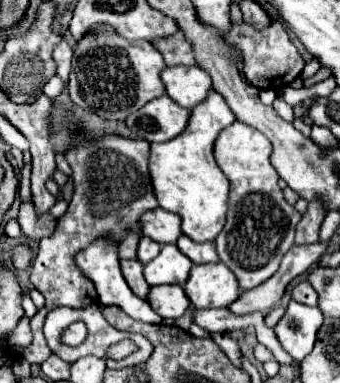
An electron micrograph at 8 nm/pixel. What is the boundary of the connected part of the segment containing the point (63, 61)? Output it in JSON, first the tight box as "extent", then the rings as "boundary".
{"extent":[53,38,73,84],"boundary":[[[63,38],[53,50],[53,60],[57,64],[57,76],[63,80],[63,84],[67,84],[67,76],[71,70],[71,56],[73,56],[73,50],[67,44],[67,40]]]}

